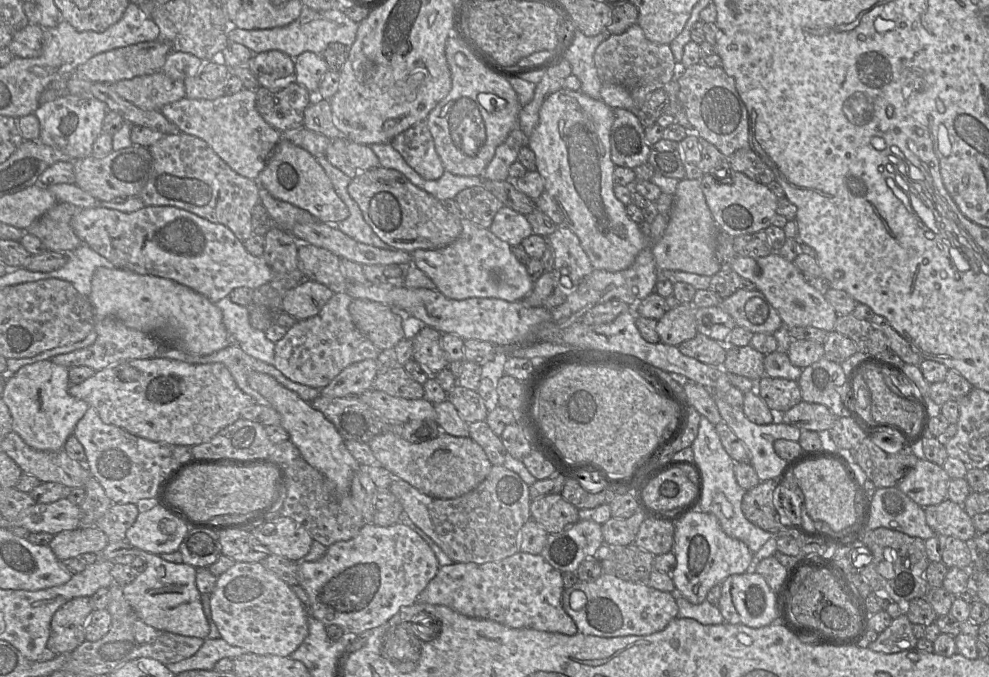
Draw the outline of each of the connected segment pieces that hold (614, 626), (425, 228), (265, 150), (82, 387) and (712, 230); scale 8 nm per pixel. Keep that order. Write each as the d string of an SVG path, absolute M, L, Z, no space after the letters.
M602 573L594 581L578 581L564 589L562 606L575 622L578 633L606 638L662 631L678 613L675 594L659 591L643 582L622 580L613 573Z
M379 166L359 173L352 178L348 192L359 206L366 223L383 242L393 249L408 253L418 249L436 250L453 243L462 232L460 219L448 212L441 201L414 185L397 170Z
M248 88L234 94L225 94L213 100L191 99L184 97L165 105L160 111L173 122L181 132L196 136L207 142L215 153L238 174L257 181L266 167L277 145L283 139L283 133L268 124L260 115L257 106L257 92Z
M168 358L133 359L111 365L80 384L71 384L68 393L93 407L105 424L153 442L172 446L195 446L206 443L227 426L241 418L246 408L256 405L251 396L236 384L230 371L221 363L190 364Z
M684 178L679 181L674 204L663 236L652 245L657 269L689 272L712 277L721 270L717 258L717 237L720 232L706 203L701 180Z

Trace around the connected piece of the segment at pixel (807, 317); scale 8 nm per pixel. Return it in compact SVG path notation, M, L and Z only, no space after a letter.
M773 251L768 256L760 258L736 256L731 262L731 269L757 286L757 290L778 312L786 328L815 327L826 332L834 330L838 318L834 308L823 294L806 282L804 275L794 263L784 259L779 252Z

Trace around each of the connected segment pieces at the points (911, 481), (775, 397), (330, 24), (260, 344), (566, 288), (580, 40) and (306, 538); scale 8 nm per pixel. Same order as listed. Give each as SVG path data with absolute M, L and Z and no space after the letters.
M920 457L897 487L920 506L927 507L947 499L949 481L942 466Z
M763 376L756 383L756 392L777 415L802 401L797 381Z
M303 5L300 16L286 26L266 29L244 29L230 26L228 38L230 42L248 47L254 54L279 50L295 59L307 51L322 54L332 42L339 42L351 47L356 39L358 28L359 23L350 19L344 9L336 7L331 10L317 11Z
M229 296L216 305L222 312L228 333L242 351L257 360L274 365L275 344L267 339L264 331L250 325L248 308L232 302Z
M558 226L547 238L555 252L554 269L560 273L559 288L568 297L594 268L579 238L568 227Z
M577 29L573 43L566 53L572 74L581 81L581 92L594 99L601 99L603 84L594 64L594 53L598 45L610 36L607 30L596 36L586 36Z
M286 516L271 518L251 531L270 552L300 562L309 553L313 538L298 522Z

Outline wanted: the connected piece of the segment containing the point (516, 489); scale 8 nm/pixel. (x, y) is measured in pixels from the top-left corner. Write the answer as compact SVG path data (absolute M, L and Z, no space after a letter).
M493 465L489 475L483 480L476 488L471 490L470 492L459 496L457 498L445 499L445 498L436 498L429 495L426 495L420 492L418 489L410 485L408 482L400 479L394 478L391 482L389 489L388 489L401 503L403 506L404 511L408 515L409 519L415 526L420 527L429 537L433 539L433 541L456 563L487 563L487 562L494 562L503 560L518 551L520 551L520 531L522 526L531 519L530 515L530 503L531 498L529 495L529 486L521 479L521 477L505 468L503 465Z

